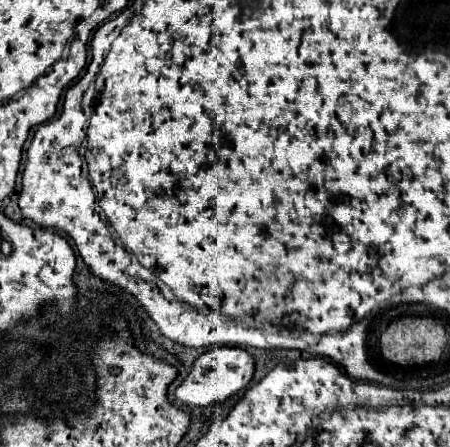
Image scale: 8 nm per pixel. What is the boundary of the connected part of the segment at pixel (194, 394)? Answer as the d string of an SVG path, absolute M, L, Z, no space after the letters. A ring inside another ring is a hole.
M215 346L195 360L193 370L175 390L175 402L183 408L193 408L193 406L207 408L211 404L225 402L229 396L237 394L251 382L253 370L255 370L255 362L249 352L237 346Z

